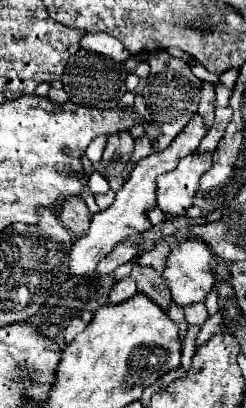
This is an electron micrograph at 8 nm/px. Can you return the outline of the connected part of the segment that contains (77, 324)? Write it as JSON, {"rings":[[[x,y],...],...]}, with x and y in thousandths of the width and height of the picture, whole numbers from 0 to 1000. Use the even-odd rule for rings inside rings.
{"rings":[[[337,765],[329,775],[297,779],[297,784],[280,789],[280,799],[264,804],[264,838],[272,838],[272,843],[289,843],[289,838],[305,833],[305,824],[313,824],[321,814],[337,814],[337,809],[362,799],[370,779],[378,779],[378,770],[370,770],[370,765]]]}

